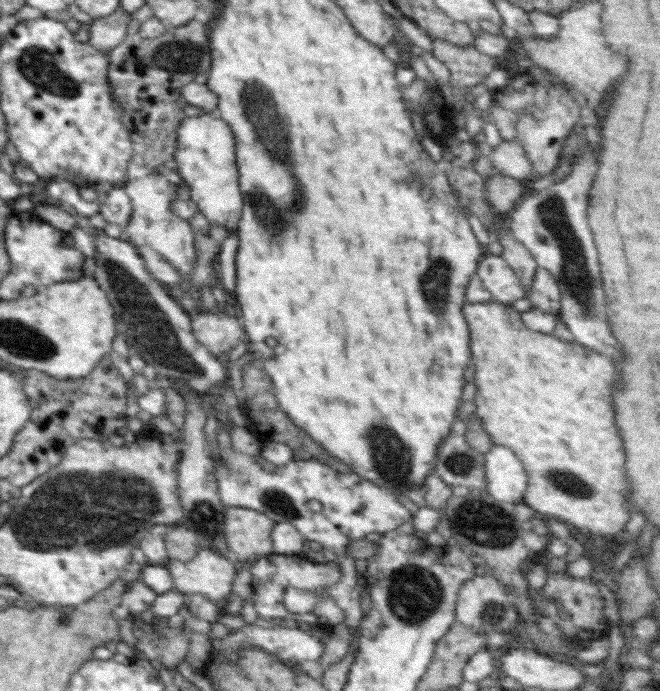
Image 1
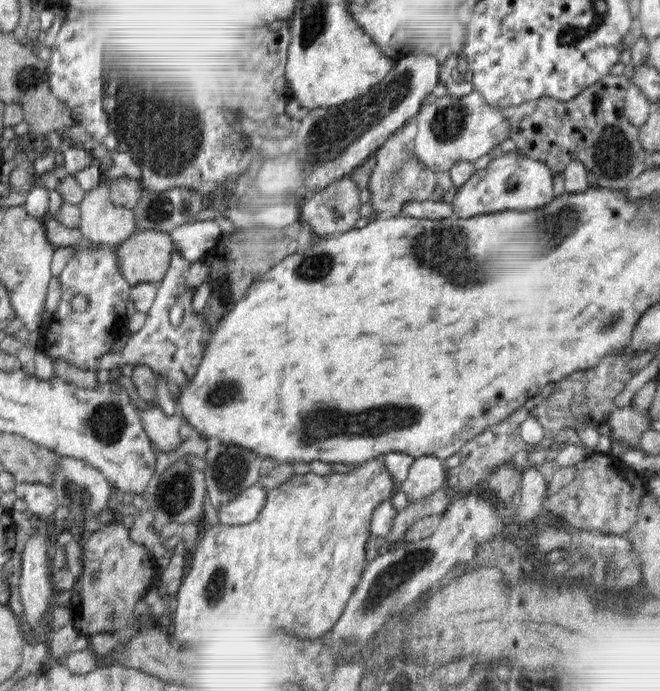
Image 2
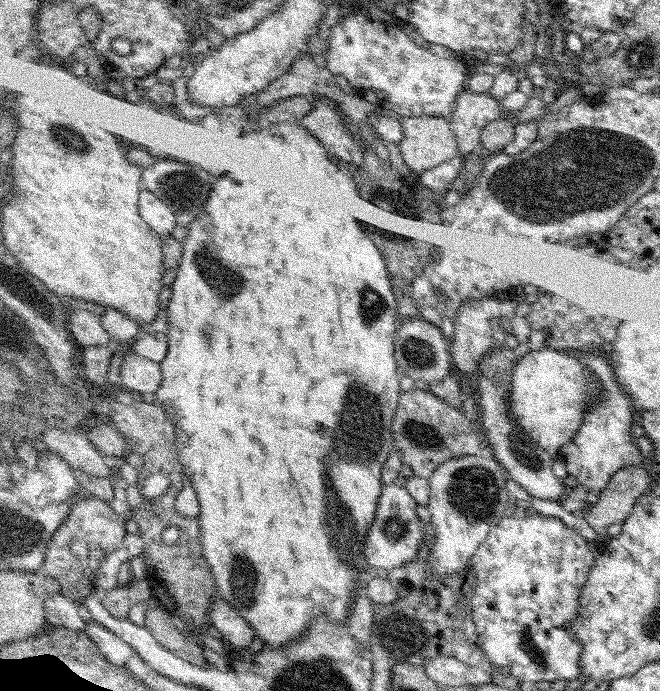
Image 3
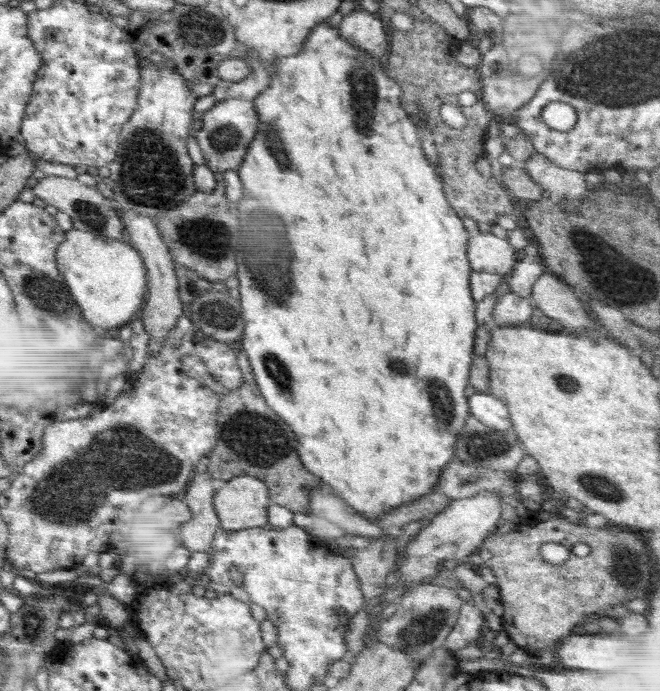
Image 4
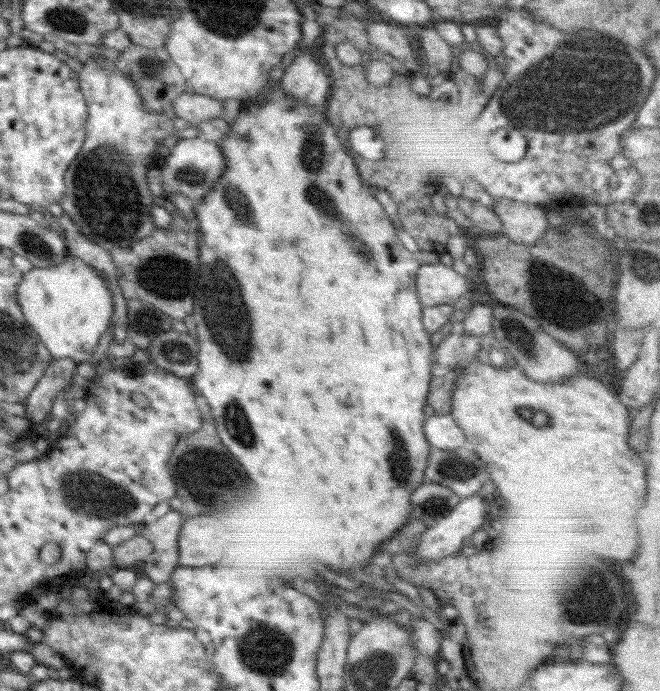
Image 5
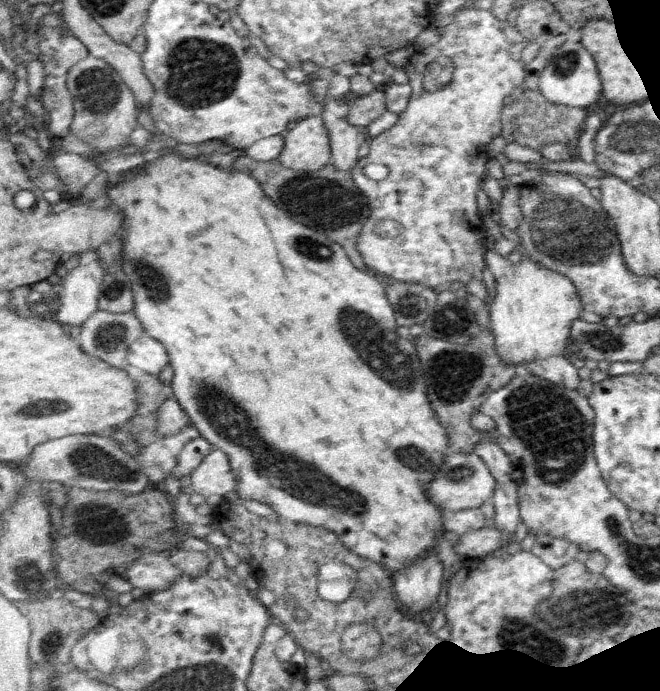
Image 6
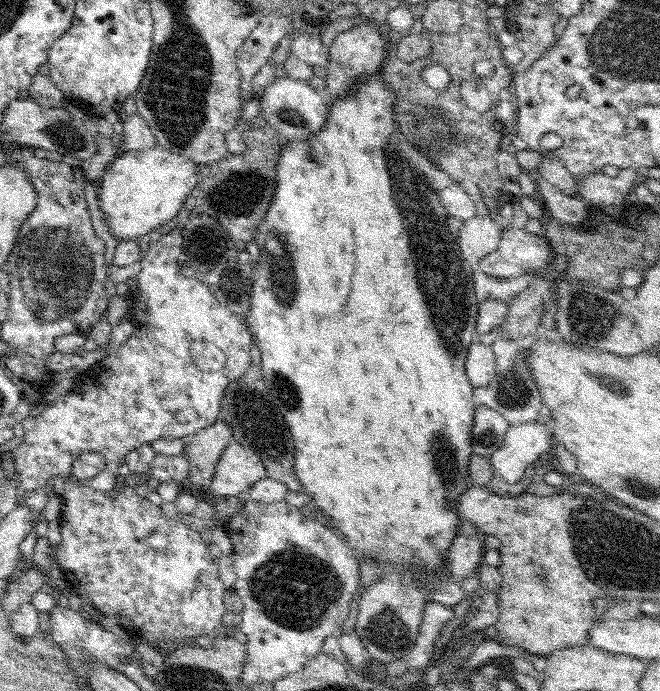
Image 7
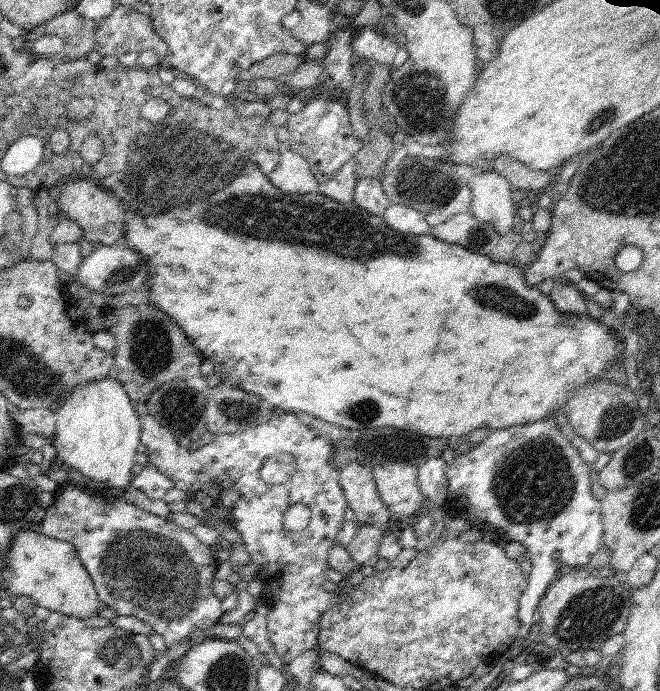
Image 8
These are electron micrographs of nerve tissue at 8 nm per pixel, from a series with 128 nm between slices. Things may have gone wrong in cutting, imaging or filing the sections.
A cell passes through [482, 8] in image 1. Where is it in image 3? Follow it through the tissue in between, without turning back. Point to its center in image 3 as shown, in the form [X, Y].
[315, 689]

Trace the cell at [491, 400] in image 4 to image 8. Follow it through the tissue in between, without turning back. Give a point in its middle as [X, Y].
[401, 217]

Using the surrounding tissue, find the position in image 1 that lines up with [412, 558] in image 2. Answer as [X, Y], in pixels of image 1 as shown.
[577, 294]

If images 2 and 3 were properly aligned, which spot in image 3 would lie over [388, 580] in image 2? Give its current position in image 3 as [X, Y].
[49, 316]

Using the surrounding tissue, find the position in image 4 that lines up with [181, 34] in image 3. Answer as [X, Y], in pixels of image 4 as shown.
[498, 573]

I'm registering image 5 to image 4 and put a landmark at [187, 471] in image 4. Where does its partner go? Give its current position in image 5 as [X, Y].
[145, 509]

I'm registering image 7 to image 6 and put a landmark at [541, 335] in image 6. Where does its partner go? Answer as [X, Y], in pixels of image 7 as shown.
[134, 188]

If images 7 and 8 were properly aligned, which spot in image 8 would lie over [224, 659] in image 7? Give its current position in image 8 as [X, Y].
[565, 577]

